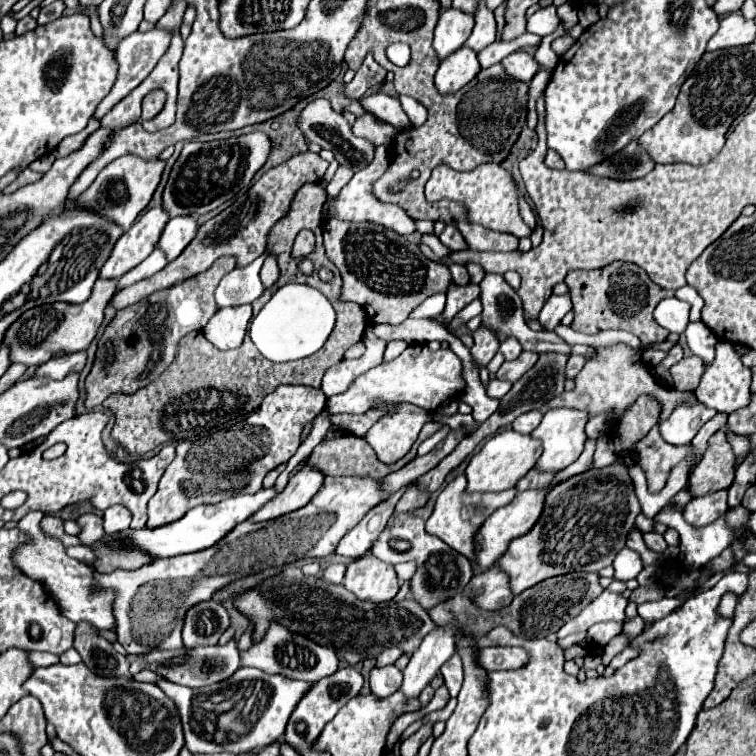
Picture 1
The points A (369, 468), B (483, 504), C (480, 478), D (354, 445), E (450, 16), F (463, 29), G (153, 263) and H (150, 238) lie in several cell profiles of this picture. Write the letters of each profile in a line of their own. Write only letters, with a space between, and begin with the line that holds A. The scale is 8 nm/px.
A D
B
C
E F
G
H

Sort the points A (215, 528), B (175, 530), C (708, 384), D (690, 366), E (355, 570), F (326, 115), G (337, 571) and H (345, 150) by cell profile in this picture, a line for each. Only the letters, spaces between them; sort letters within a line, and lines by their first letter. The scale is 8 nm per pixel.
A B
C
D
E
F H
G

